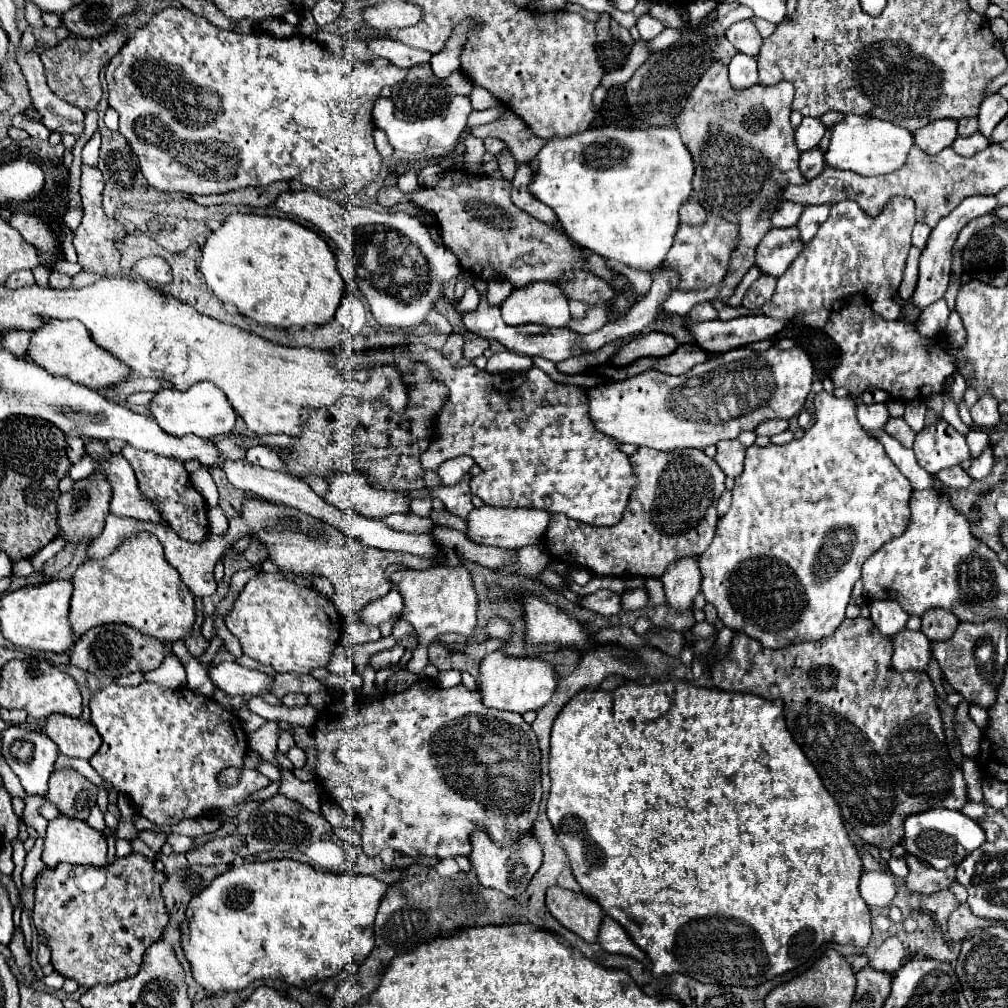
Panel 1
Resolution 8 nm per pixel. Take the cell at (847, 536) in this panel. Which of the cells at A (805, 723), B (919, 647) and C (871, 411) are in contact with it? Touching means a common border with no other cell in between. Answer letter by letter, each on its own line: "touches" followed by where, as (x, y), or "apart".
A: touches (788, 644)
B: apart
C: touches (855, 414)

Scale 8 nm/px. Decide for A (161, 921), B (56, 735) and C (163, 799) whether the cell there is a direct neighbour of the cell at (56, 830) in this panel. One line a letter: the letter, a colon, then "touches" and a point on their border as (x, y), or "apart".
A: touches (76, 864)
B: apart
C: apart

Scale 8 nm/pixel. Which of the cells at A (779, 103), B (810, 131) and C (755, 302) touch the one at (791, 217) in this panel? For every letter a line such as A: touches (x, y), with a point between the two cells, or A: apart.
A: touches (771, 216)
B: apart
C: apart

